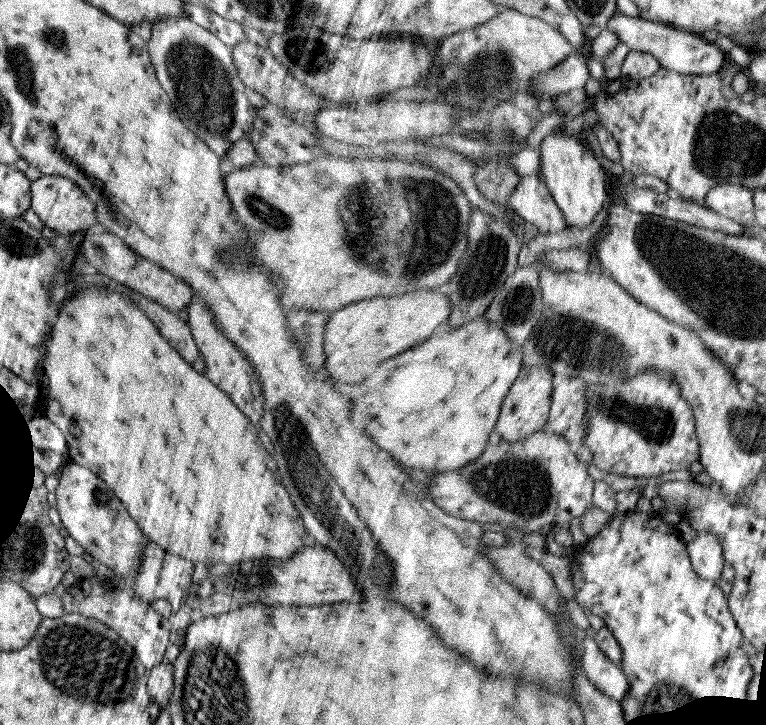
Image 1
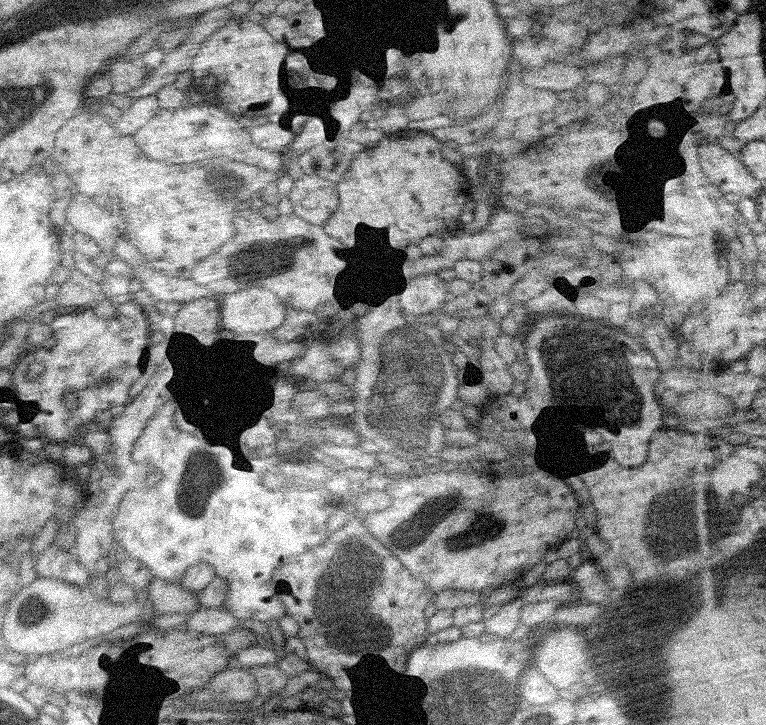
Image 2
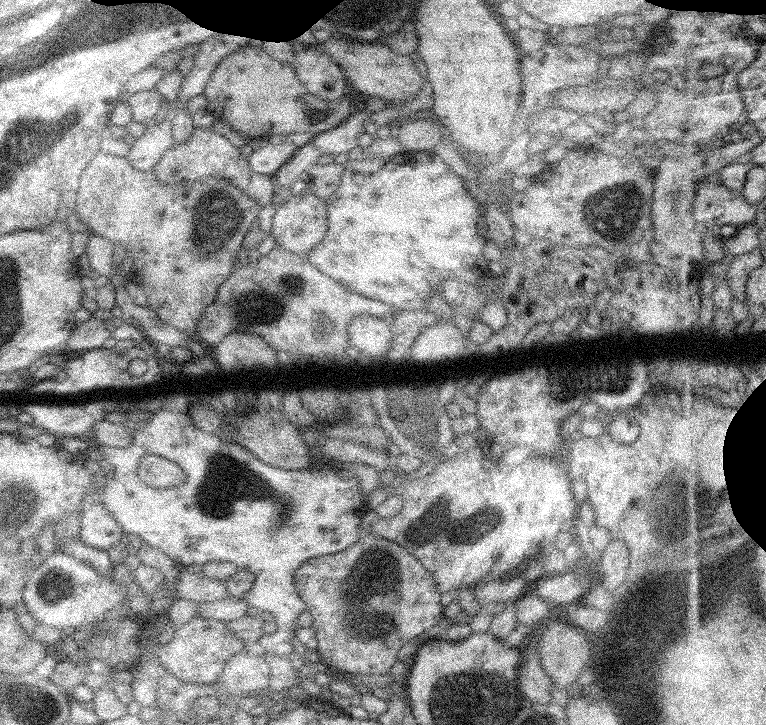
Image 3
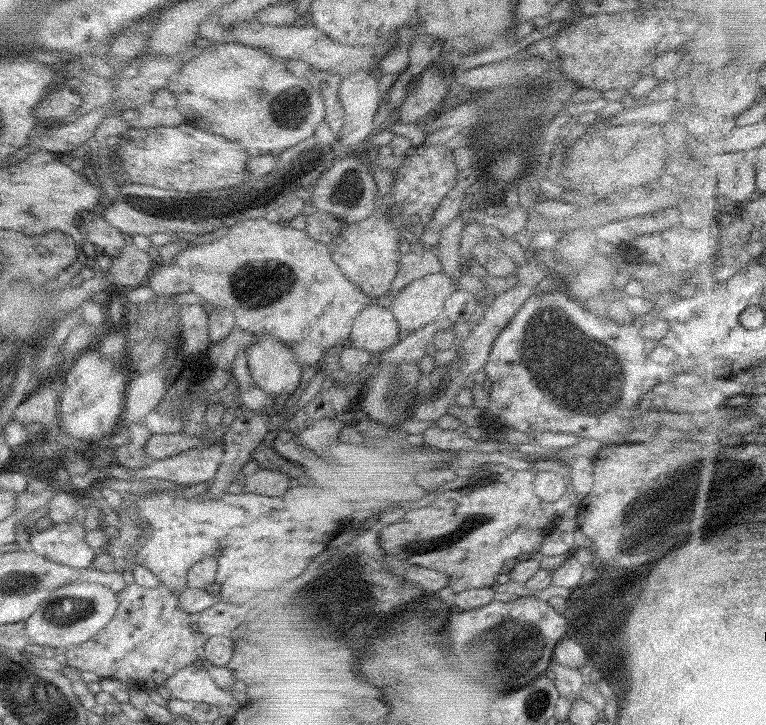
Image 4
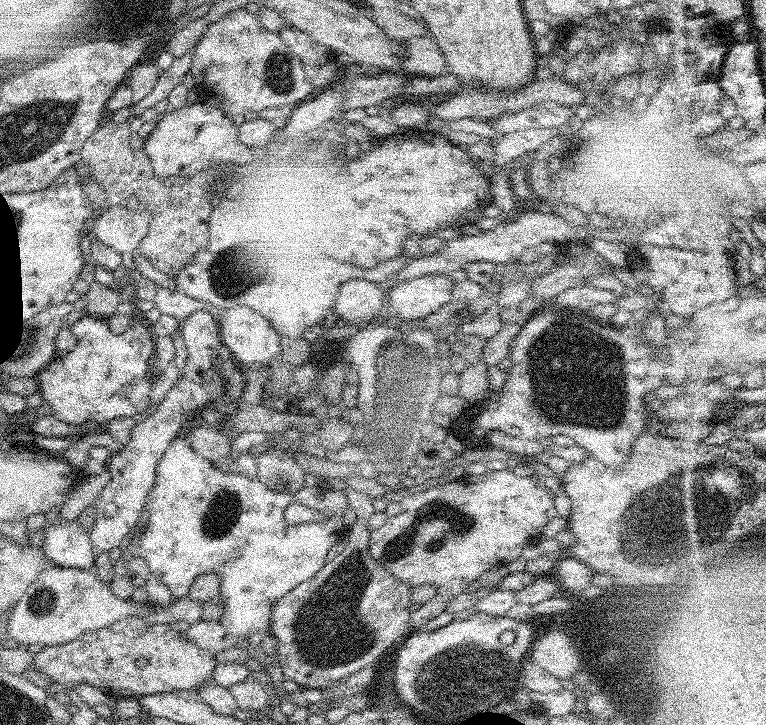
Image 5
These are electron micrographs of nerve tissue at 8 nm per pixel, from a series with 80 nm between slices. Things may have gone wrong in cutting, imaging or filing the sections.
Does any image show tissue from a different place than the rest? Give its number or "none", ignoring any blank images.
1

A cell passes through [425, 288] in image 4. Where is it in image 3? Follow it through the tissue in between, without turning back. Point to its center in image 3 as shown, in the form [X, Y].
[441, 349]

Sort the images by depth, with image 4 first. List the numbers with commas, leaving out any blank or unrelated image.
4, 5, 2, 3

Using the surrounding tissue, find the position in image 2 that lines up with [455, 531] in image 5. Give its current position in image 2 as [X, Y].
[479, 531]

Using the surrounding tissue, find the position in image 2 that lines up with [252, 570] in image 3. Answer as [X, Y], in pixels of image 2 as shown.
[229, 575]

